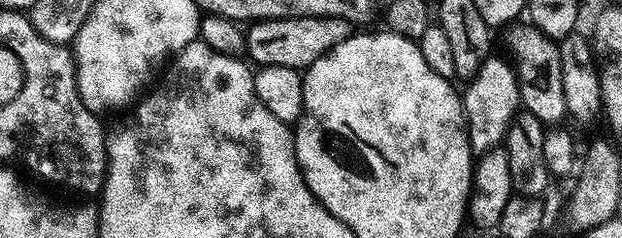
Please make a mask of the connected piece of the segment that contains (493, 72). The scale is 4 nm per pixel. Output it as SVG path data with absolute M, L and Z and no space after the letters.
M497 54L487 56L477 73L469 77L470 84L461 93L469 150L474 154L488 152L505 141L510 124L520 111L522 99L518 89L518 74L509 59Z

